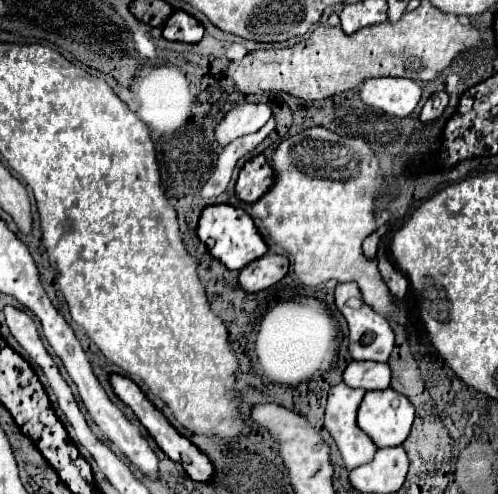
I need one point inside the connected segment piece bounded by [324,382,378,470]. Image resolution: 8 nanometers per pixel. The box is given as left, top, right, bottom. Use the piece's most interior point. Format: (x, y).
(355, 447)

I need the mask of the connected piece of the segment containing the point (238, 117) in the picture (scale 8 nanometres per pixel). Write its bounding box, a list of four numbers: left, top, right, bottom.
[216,102,272,148]

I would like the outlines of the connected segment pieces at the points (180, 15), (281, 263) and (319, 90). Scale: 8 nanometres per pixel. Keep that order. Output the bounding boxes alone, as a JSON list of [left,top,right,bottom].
[[162,10,204,44],[238,254,288,292],[226,2,480,100]]

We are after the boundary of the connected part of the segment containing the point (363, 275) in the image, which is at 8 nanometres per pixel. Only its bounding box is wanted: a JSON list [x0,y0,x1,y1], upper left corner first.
[250,126,404,324]

